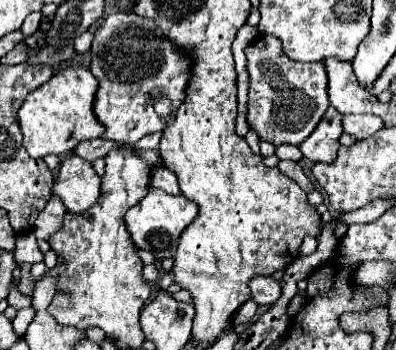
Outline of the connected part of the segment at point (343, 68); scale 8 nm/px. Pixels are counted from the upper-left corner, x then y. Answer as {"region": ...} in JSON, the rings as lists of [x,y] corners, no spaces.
{"region":[[[328,58],[324,62],[328,72],[328,96],[330,104],[342,114],[360,114],[372,110],[370,94],[358,90],[356,76],[352,72],[350,62],[340,62],[336,58]]]}

